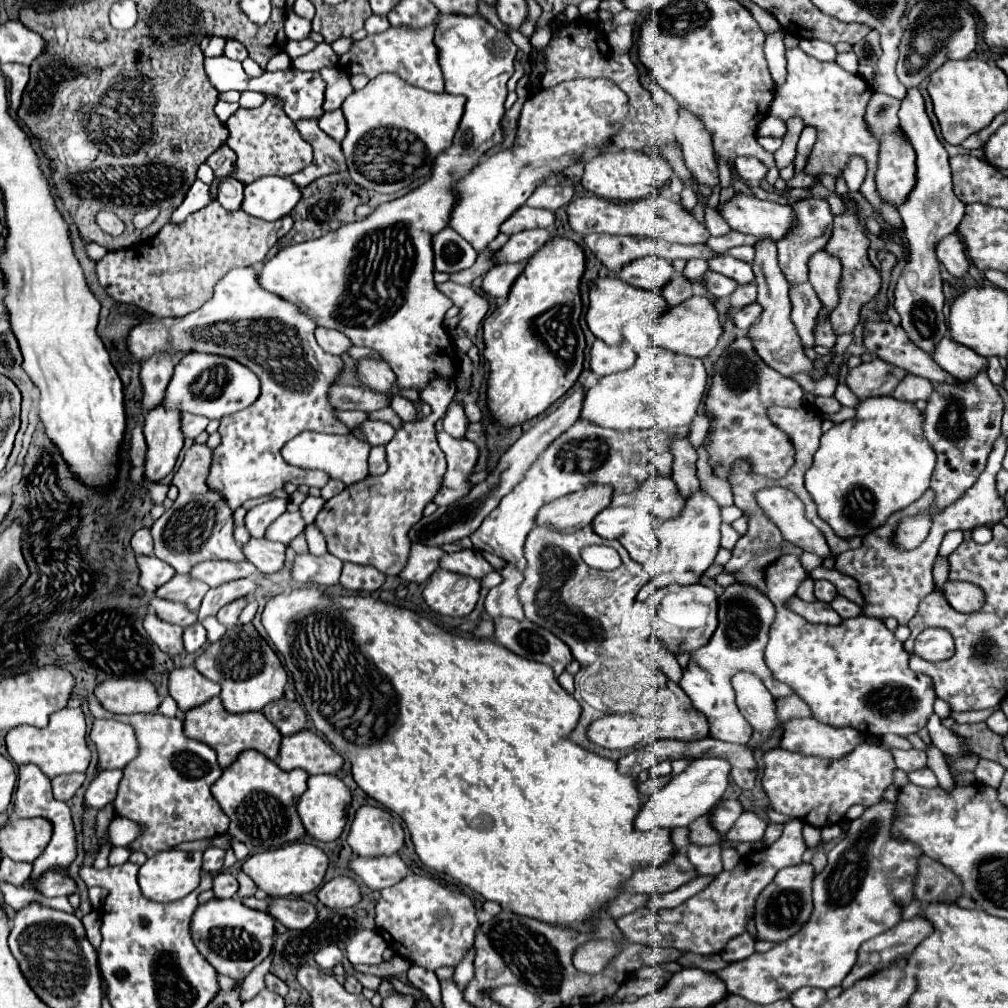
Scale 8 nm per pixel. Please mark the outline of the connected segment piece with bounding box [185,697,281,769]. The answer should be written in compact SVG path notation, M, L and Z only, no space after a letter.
M213 697L207 703L187 711L185 735L213 747L219 755L221 769L227 769L237 759L237 755L247 749L255 749L255 751L267 755L271 761L275 761L275 757L279 755L279 745L281 745L281 733L263 713L239 713L239 715L229 713L229 711L225 711L219 697Z

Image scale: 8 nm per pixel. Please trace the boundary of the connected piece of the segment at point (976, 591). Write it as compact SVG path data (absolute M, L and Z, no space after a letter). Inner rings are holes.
M937 557L933 579L935 587L943 593L947 603L959 613L973 613L983 607L983 591L980 587L967 582L949 581L949 561L945 557Z

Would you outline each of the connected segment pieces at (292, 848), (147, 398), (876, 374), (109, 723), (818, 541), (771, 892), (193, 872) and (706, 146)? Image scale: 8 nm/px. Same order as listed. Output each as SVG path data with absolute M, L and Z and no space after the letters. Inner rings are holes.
M289 843L289 845L279 847L279 849L257 853L243 863L243 871L269 897L275 897L275 895L301 897L305 893L319 889L323 879L325 879L327 867L329 867L329 857L325 855L325 851L315 847L315 845L309 845L309 843Z
M153 355L153 359L141 363L139 379L143 389L143 411L151 411L161 405L161 399L165 397L165 383L169 383L169 375L173 375L173 367L181 357L183 355Z
M875 357L869 363L853 367L845 377L845 385L857 395L857 399L863 401L867 397L891 395L905 375L907 373L901 371L899 367L891 367L883 359Z
M95 719L89 737L99 751L101 769L123 769L139 755L135 729L117 719Z
M777 485L765 487L757 491L757 503L767 519L779 527L785 541L819 557L831 555L823 533L805 519L805 507L795 493Z
M799 863L793 867L785 867L781 869L773 883L769 887L765 887L757 901L755 901L755 925L757 925L757 939L759 941L773 941L773 943L781 943L785 939L789 939L791 935L795 935L805 921L811 915L811 879L813 879L813 865L811 863Z
M169 849L169 851L161 851L155 857L147 859L141 869L139 869L139 885L141 891L147 899L151 901L159 901L159 903L169 903L169 901L177 901L183 899L185 895L189 895L193 889L199 887L199 875L201 875L201 861L203 861L203 853L201 851L177 851L177 849Z
M679 109L677 115L679 117L673 131L677 143L681 145L687 169L697 177L699 183L715 187L719 183L719 173L715 165L715 151L709 131L695 113Z

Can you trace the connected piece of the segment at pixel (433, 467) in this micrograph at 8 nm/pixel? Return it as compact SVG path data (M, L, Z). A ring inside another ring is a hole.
M451 381L433 383L419 397L429 403L433 413L423 421L403 423L395 437L387 443L387 471L383 475L367 475L347 487L349 499L335 495L323 503L315 517L315 525L327 541L331 555L361 565L373 565L385 575L399 575L409 557L409 527L423 517L423 509L441 491L447 471L445 453L437 445L435 421L441 419L449 399L455 395Z

